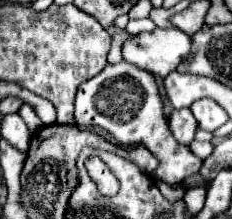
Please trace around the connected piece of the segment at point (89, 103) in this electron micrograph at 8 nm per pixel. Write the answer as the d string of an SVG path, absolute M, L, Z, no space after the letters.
M119 61L115 65L107 63L99 75L79 85L75 99L75 123L79 127L101 127L109 131L119 145L145 145L159 161L151 177L165 181L167 185L183 181L185 177L197 173L203 165L203 161L195 157L189 147L177 143L171 135L155 77L127 61Z

